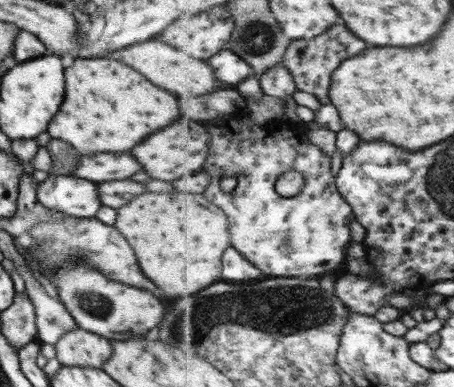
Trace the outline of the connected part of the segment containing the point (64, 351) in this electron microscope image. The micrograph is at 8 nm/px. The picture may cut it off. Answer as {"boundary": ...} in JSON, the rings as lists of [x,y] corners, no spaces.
{"boundary":[[[79,327],[67,331],[54,347],[59,363],[69,367],[99,368],[113,353],[107,338]]]}

